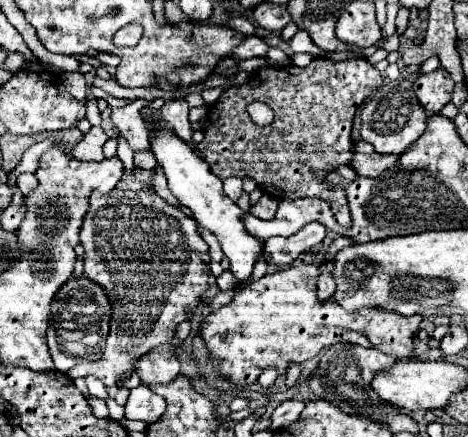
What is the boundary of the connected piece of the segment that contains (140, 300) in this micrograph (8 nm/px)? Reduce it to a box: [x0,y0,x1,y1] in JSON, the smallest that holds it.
[68,189,210,385]

